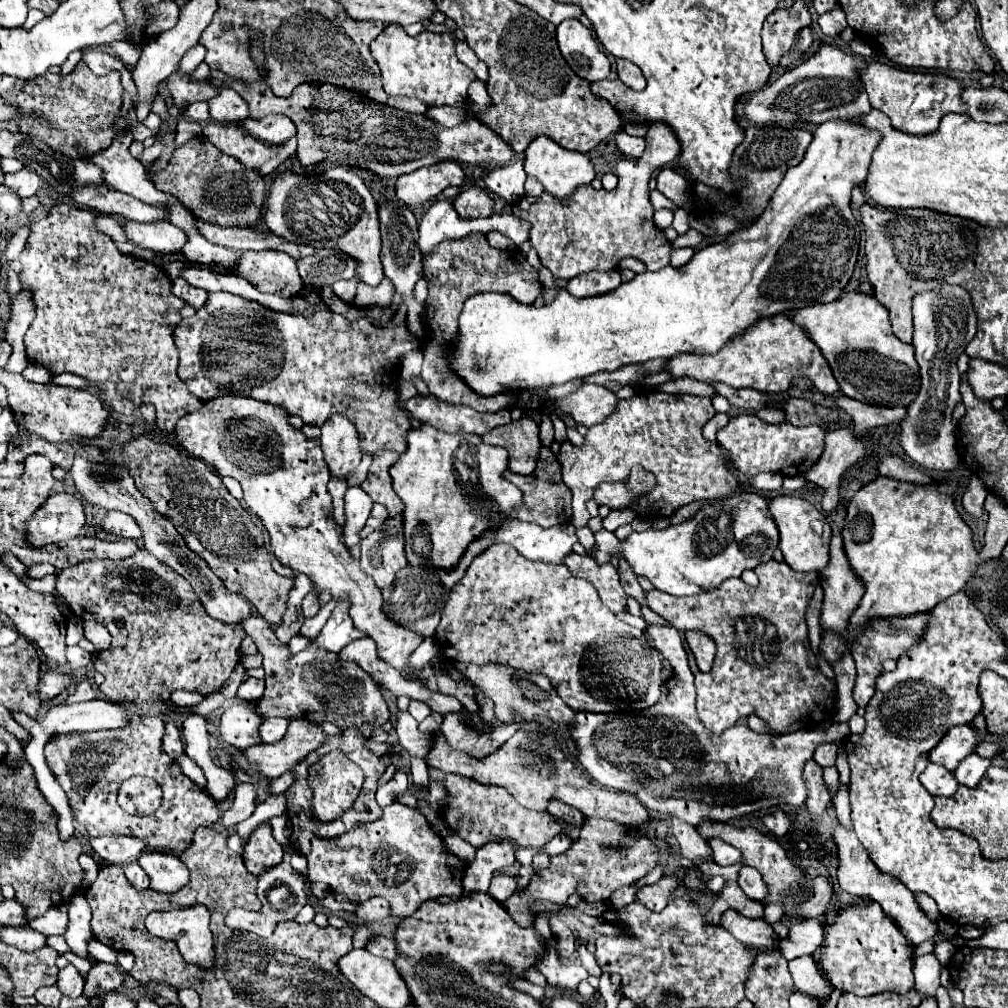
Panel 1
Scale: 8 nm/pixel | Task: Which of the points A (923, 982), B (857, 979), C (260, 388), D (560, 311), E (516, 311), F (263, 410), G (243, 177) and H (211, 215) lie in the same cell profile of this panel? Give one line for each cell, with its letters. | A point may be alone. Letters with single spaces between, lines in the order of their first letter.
A
B
C
D E
F
G H

